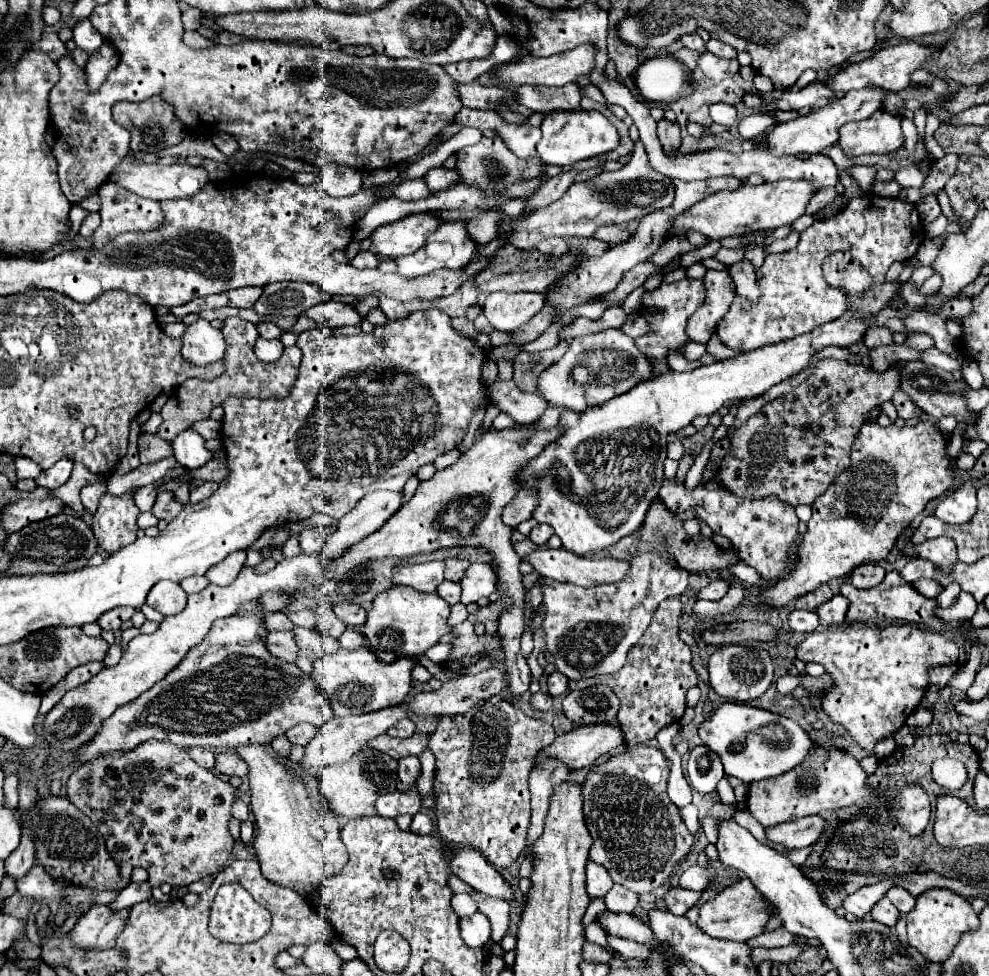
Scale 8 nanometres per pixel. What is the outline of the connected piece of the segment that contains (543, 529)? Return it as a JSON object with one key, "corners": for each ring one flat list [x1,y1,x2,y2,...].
{"corners":[[536,525,532,531,530,531,530,541,532,543,536,543,536,545,544,545,548,539,550,539,550,535,552,535,554,531,552,531,552,527,548,527,548,525]]}

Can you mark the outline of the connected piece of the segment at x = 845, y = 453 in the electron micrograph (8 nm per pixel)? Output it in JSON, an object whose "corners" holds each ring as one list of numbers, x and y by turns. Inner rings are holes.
{"corners":[[822,359,822,361,818,361,816,367,814,367,814,371,808,375,808,379,806,379,804,383,800,383,792,393,782,395,782,397,778,397,778,399,766,403,760,413,752,415,742,427,736,429,736,433,734,433,734,437,732,437,732,445,730,445,726,457,720,461,720,469,718,469,718,481,720,481,720,485,722,485,728,493,736,495,738,499,764,499,764,497,768,497,768,495,770,495,770,497,774,495,774,497,778,497,780,501,788,503,790,507,812,505,814,499,816,499,818,495,822,495,822,493,828,489,828,485,830,485,832,479,842,471,842,467,848,467,848,463,850,463,850,447,852,447,854,439,858,437,862,425,866,423,866,417,870,415,870,411,872,411,874,407,882,405,884,401,892,399,892,395,894,395,894,391,898,389,898,385,900,385,900,373,898,373,896,369,888,369,888,371,884,371,884,373,876,373,876,371,868,371,864,365,852,365,852,363,848,363,848,361,838,361,838,359]]}

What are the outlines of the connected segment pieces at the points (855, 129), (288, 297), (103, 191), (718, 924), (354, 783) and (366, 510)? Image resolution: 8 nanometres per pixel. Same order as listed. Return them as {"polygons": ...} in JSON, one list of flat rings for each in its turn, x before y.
{"polygons":[[[876,111,868,119,852,121,840,127,838,145,848,157,860,155,890,155,900,149,904,135,900,129,900,117,886,111]],[[282,281,264,287,252,307,260,317,300,317,310,307,332,299,312,283]],[[104,183,98,189,98,195,100,195,100,211,98,213,102,217,102,223,92,235,92,247,90,247,92,251,102,251,108,241,116,239,122,233,138,233,138,231,146,233,146,231,160,229,164,225,164,211,160,207,160,201,138,197,136,193,126,191,118,183]],[[742,877,736,885,726,887,724,891,716,893,716,897,708,899,700,907,700,917,696,927,714,939,728,939,728,941,748,941,762,933,764,925,768,923,770,915,766,913,764,897,754,889,748,877]],[[362,749,348,761,326,767,320,781,320,793,328,801,328,805,332,805,332,811,336,811,336,815,344,815,350,819,376,815,374,807,376,799,394,789,396,789,396,761,390,755,384,755,382,751,376,749]],[[374,491,364,495,360,503,338,521,338,529,328,535,320,555,324,555,324,559,332,559,332,555,338,555,342,549,348,549,348,545,358,543,358,539,364,539,366,535,378,531,382,523,386,523,388,517,398,511,400,505,402,493]]]}

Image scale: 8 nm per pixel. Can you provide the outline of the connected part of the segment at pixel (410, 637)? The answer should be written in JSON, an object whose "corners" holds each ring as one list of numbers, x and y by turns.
{"corners":[[390,587,376,595,362,627,372,653,384,663,394,663,400,657,418,661,448,631,448,603,444,603,436,593,420,593,410,587]]}

